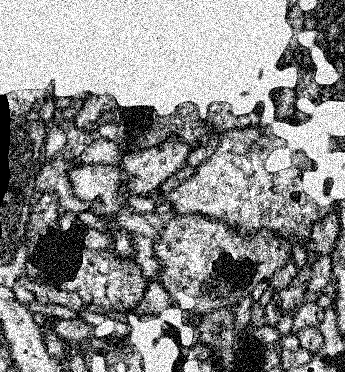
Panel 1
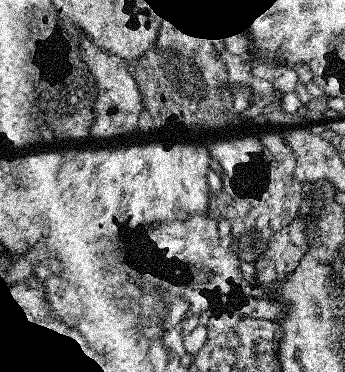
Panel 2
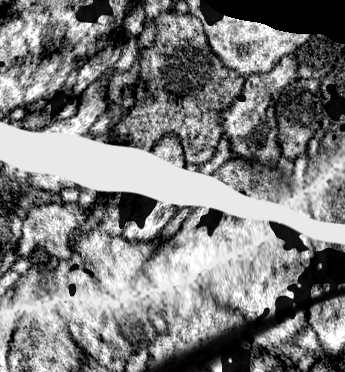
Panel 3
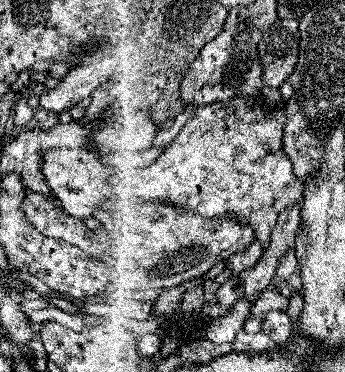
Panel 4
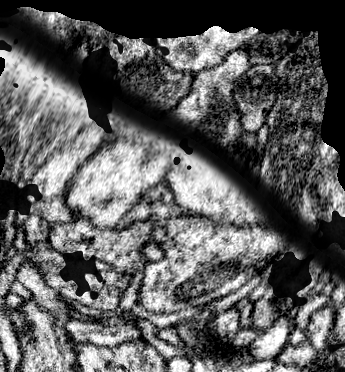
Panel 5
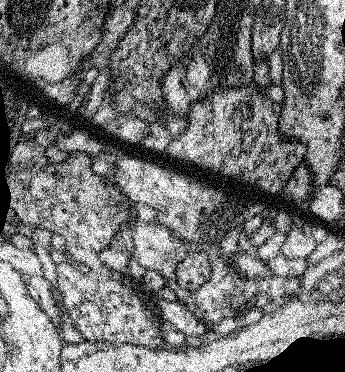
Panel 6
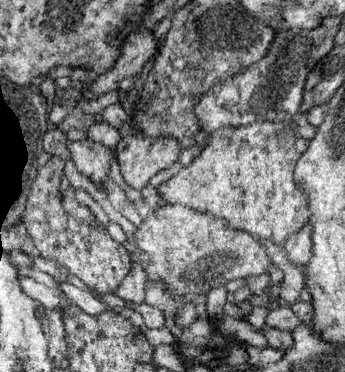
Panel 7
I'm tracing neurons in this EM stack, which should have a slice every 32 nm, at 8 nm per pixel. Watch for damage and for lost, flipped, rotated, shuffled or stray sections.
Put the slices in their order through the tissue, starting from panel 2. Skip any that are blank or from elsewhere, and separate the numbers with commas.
2, 3, 5, 4, 1, 7, 6

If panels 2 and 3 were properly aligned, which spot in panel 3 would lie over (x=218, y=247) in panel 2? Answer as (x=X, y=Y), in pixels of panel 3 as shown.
(x=171, y=335)

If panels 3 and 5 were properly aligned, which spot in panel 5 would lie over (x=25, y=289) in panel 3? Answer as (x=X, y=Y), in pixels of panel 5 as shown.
(x=27, y=261)

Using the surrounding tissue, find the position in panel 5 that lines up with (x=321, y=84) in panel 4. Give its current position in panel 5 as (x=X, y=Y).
(x=296, y=119)

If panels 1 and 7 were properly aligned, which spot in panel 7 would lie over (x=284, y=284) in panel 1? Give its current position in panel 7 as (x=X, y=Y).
(x=258, y=288)

